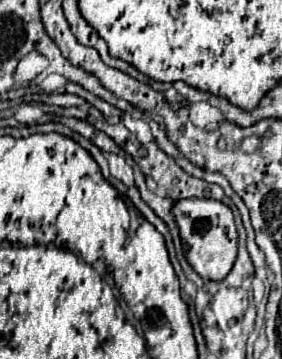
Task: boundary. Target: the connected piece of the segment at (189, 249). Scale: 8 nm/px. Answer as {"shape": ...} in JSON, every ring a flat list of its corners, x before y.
{"shape":[[186,198,174,204,176,224,180,228,180,238,184,244,184,254,188,264,204,278,204,280,224,280,232,270,238,254,238,236,234,226,232,210,210,198]]}

